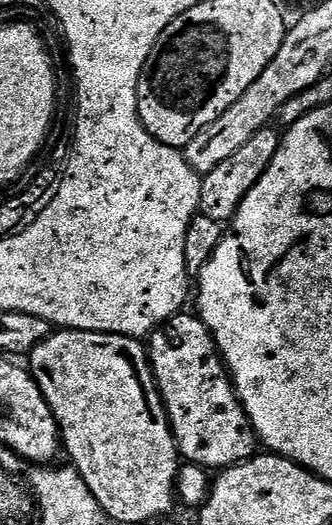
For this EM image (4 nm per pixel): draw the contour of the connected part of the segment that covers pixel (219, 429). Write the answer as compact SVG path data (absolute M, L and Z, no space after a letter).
M179 313L149 338L148 356L170 415L170 426L178 440L179 454L187 462L207 470L222 471L255 456L260 449L260 438L239 400L239 391L210 328L202 322L201 316L189 317L188 314Z

